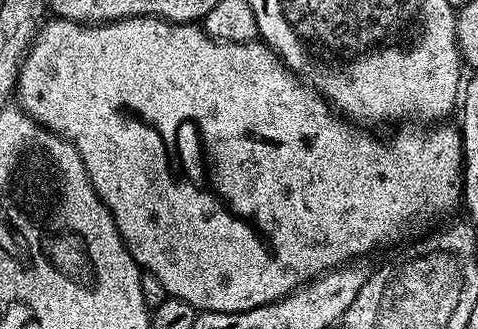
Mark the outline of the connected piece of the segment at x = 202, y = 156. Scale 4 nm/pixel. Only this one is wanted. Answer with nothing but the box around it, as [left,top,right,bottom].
[16,17,462,313]

